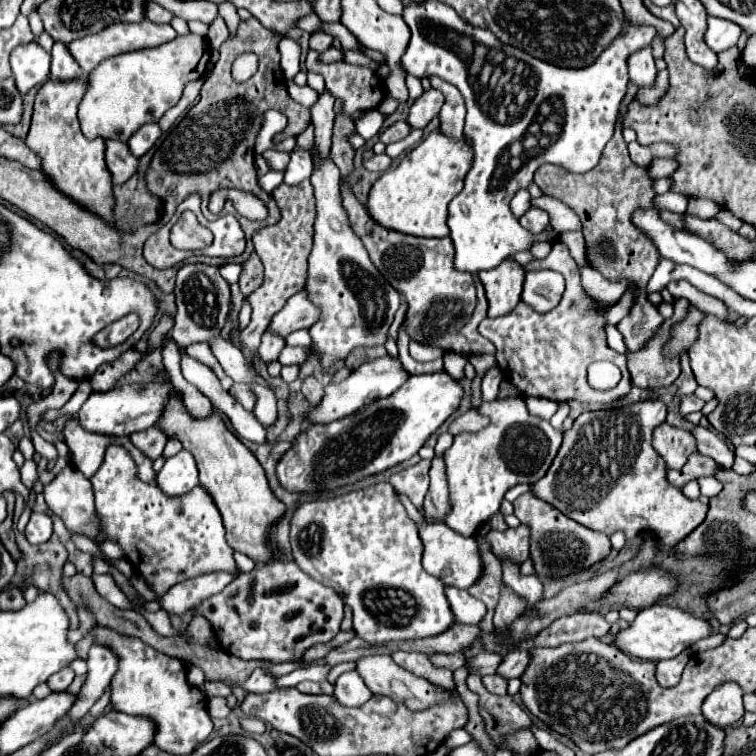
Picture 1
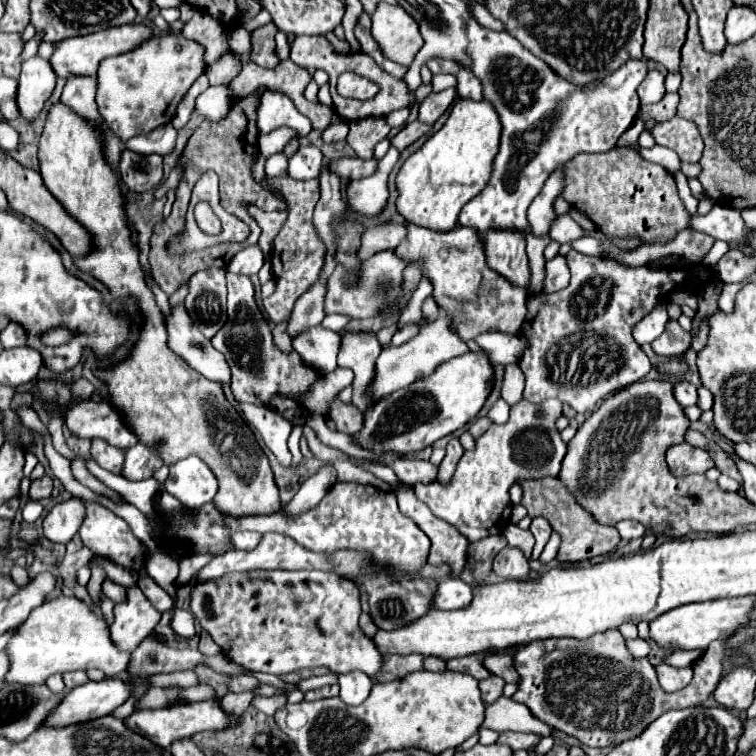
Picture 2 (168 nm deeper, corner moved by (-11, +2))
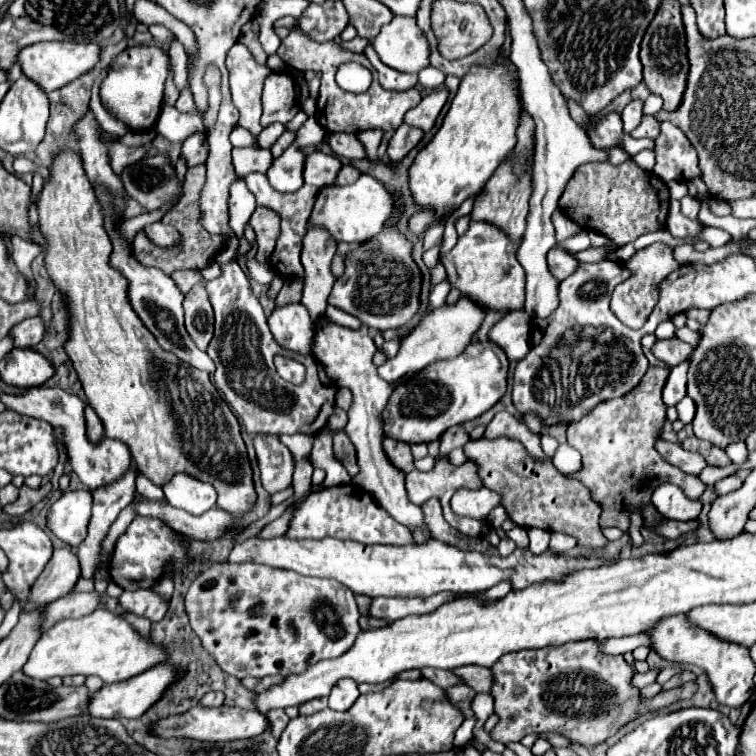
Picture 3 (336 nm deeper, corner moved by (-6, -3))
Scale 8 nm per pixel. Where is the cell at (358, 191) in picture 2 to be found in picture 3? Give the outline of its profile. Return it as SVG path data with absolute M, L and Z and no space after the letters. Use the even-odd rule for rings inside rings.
M362 174L354 184L350 186L326 186L318 190L314 208L308 216L308 224L324 228L330 232L330 236L336 242L364 242L370 236L376 236L388 216L392 214L390 210L390 194L386 188L370 174Z

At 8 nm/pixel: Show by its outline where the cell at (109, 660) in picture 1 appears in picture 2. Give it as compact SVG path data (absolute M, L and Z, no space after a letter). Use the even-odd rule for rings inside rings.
M139 587L127 589L127 601L115 605L115 623L109 627L111 641L119 651L133 653L155 629L161 613L149 603Z

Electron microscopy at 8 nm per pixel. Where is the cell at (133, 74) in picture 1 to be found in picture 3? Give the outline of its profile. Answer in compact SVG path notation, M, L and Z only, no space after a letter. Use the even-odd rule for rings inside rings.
M130 46L122 54L116 56L112 62L108 78L102 82L100 88L100 100L102 104L130 130L146 132L154 128L154 122L158 120L160 108L162 108L162 92L164 82L168 76L168 54L160 50L158 46Z

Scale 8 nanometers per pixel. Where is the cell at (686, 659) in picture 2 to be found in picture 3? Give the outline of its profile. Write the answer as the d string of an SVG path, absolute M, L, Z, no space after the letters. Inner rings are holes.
M650 670L650 672L646 672L646 674L640 674L640 672L636 672L634 676L632 676L632 684L634 684L634 688L644 688L646 684L650 684L650 682L654 682L654 678L658 676L658 672L660 670Z

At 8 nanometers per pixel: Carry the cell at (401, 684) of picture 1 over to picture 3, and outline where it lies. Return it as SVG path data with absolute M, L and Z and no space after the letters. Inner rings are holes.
M212 562L190 586L186 594L186 612L190 626L202 640L202 646L212 654L220 670L238 680L246 676L264 678L270 674L290 676L302 674L308 666L342 656L360 634L358 606L354 594L336 580L298 576L296 572L270 568L264 564L242 562Z

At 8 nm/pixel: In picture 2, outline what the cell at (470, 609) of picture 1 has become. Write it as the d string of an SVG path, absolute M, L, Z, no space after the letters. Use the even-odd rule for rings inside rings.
M443 579L443 583L439 583L433 605L435 609L463 609L467 607L467 603L471 603L471 595L473 589L463 583L461 579Z

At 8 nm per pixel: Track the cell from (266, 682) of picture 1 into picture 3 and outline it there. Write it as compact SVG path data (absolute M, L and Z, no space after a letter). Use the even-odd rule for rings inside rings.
M208 692L200 698L200 706L206 706L206 708L214 708L214 706L222 706L224 702L224 694L222 692Z

